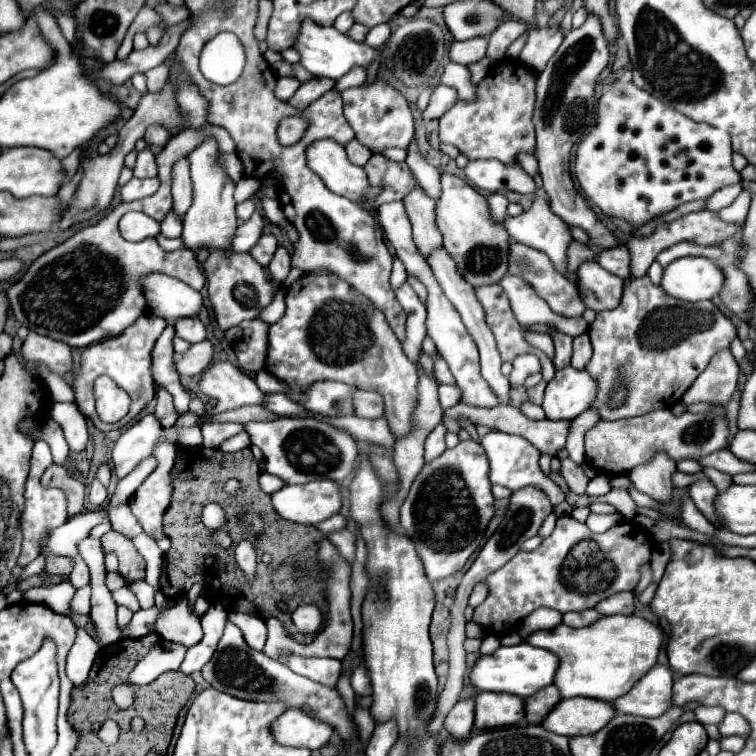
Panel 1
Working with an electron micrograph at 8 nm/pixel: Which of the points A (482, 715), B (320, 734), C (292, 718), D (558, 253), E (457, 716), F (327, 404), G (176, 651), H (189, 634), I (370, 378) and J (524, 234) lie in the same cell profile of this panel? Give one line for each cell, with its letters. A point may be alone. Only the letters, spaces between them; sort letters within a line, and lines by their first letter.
A
B C
D J
E
F
G
H
I

